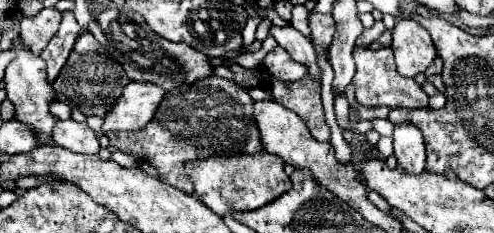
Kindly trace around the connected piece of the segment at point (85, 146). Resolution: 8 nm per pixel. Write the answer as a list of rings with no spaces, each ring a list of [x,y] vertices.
[[[67,120],[53,128],[53,142],[77,154],[99,154],[99,138],[97,134],[81,122]]]

